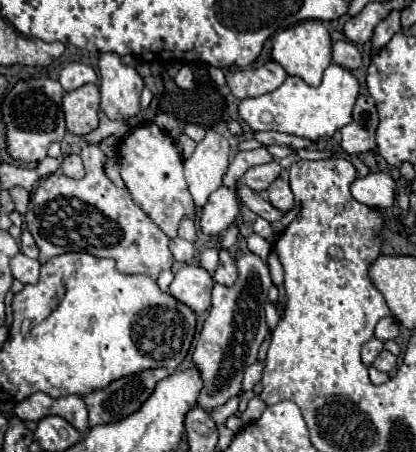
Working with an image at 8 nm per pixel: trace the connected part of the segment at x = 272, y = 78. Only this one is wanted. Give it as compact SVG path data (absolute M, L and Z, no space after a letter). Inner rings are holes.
M267 61L265 65L255 69L227 71L225 79L237 99L247 99L275 91L287 79L287 73L279 63Z

